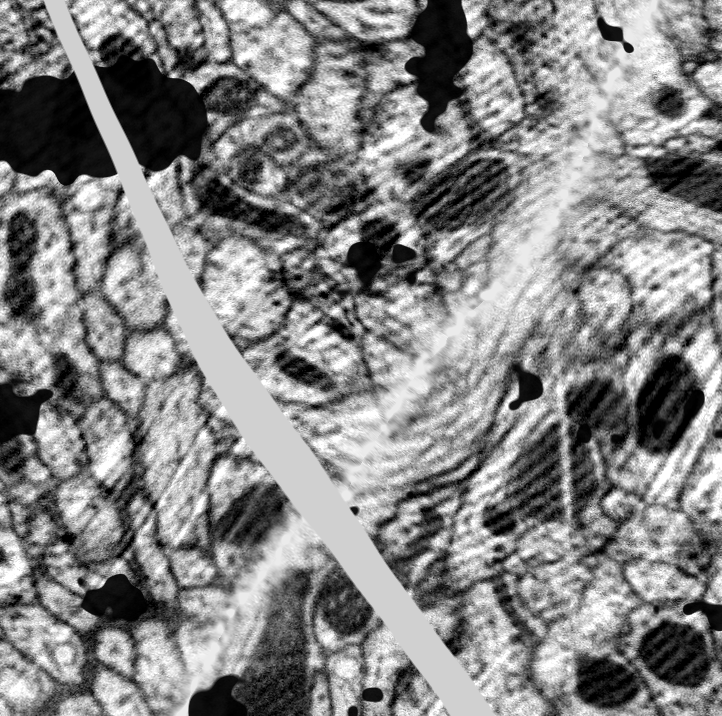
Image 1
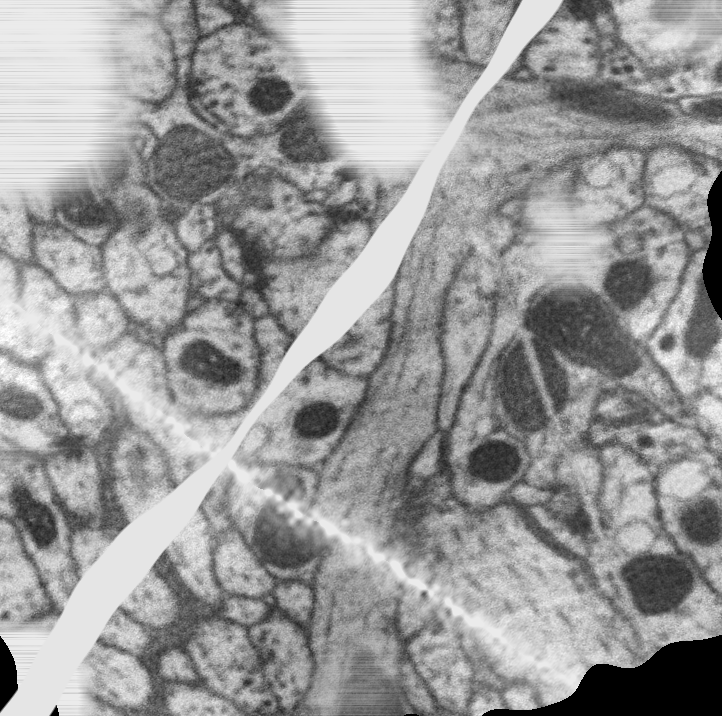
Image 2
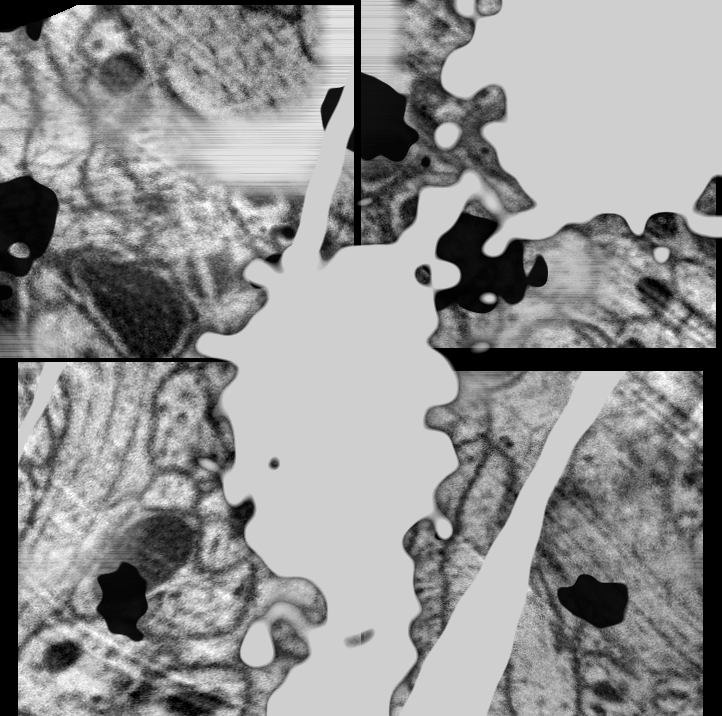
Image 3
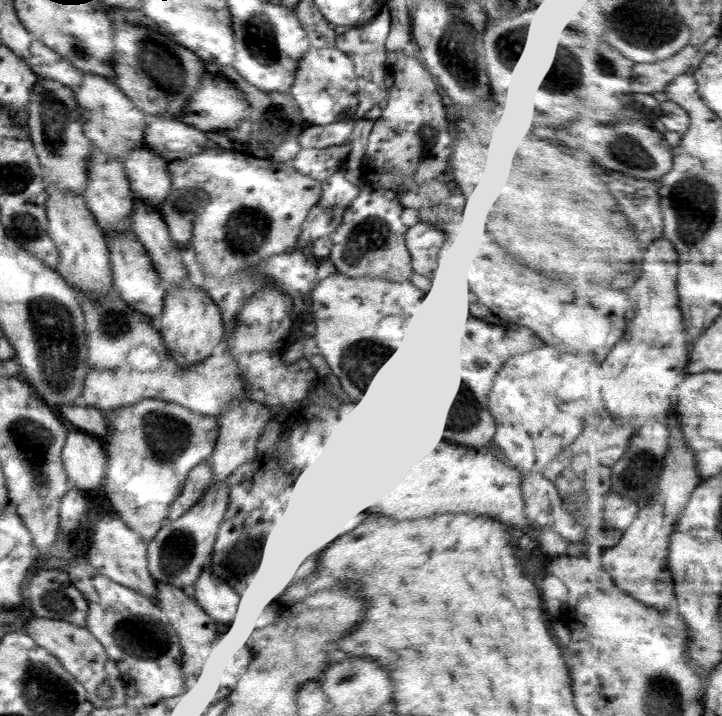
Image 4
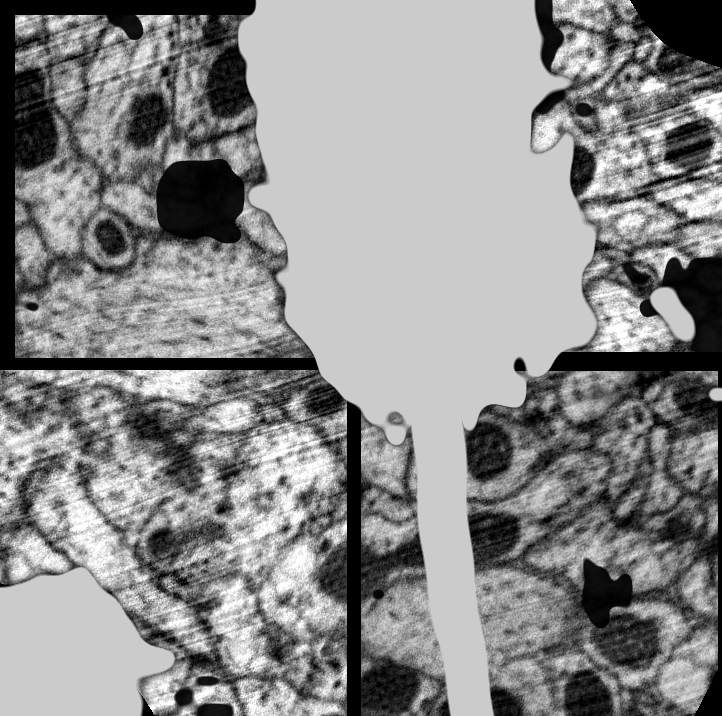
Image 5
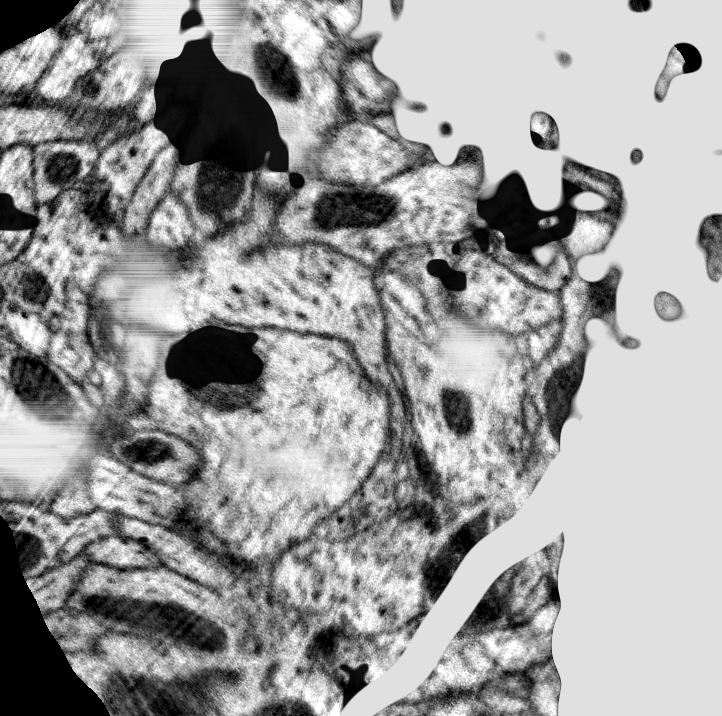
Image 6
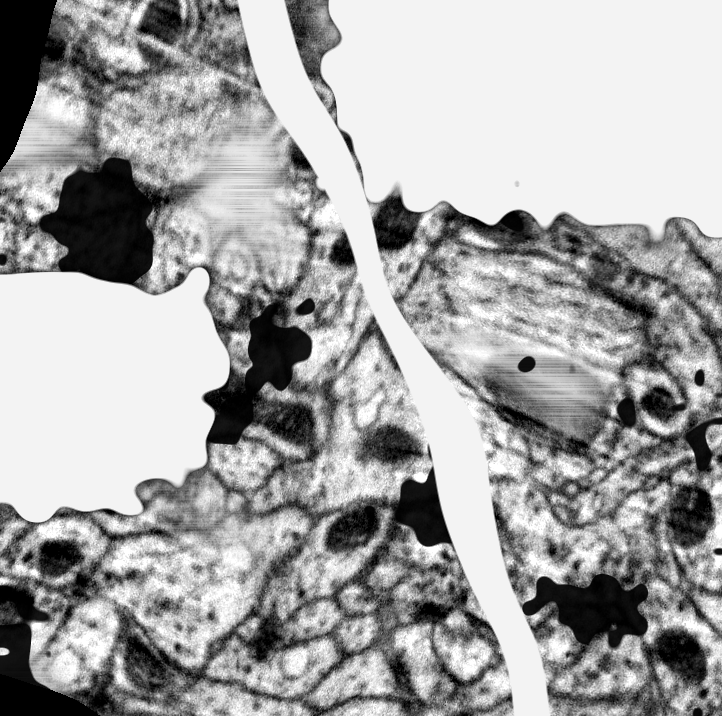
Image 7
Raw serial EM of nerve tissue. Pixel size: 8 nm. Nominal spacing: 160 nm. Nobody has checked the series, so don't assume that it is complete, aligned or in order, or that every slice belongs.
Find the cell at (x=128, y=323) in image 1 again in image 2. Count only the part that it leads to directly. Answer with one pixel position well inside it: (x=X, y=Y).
(x=78, y=268)

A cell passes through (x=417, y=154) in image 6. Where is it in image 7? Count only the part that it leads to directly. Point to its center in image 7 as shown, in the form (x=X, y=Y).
(x=208, y=506)

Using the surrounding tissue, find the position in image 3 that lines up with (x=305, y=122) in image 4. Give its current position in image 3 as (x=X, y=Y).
(x=577, y=233)

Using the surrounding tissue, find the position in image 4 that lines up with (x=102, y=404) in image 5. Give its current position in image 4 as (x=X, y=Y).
(x=541, y=564)

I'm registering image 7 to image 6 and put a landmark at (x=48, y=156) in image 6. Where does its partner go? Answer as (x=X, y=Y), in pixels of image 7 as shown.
(x=475, y=668)

